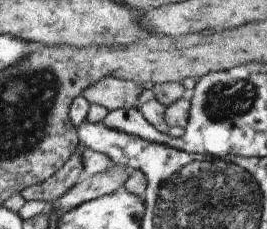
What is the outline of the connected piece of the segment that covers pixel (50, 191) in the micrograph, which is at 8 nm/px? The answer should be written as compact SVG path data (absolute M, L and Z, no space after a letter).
M81 145L71 154L64 167L49 176L49 179L43 183L26 187L20 193L24 199L43 200L50 205L79 183L83 175L83 159L80 147Z

